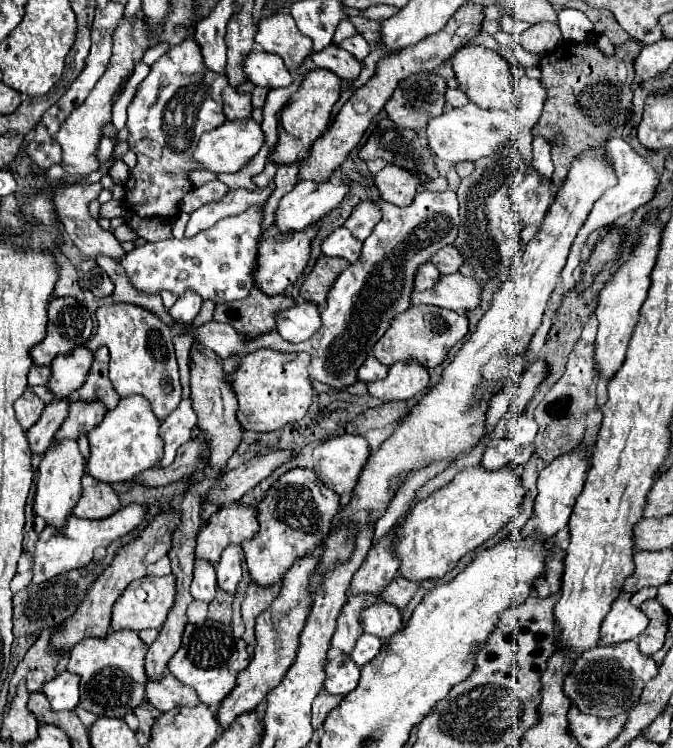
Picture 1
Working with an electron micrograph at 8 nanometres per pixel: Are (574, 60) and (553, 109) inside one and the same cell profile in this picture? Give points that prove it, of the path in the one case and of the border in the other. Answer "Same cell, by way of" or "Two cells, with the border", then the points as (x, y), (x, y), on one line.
Same cell, by way of (556, 100)

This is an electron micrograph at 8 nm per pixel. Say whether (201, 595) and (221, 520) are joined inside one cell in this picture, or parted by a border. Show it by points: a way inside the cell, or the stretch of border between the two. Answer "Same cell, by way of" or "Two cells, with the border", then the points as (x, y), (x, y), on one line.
Two cells, with the border (197, 558), (201, 560), (206, 560), (207, 562), (210, 562), (213, 566), (215, 566)

